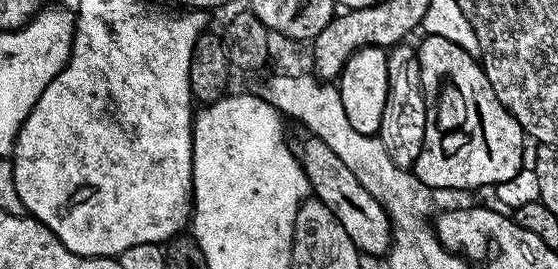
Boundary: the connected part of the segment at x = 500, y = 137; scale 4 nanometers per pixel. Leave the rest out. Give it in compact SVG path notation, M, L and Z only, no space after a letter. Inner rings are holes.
M427 35L424 40L417 50L427 96L427 128L414 175L432 189L452 187L455 191L509 182L523 163L523 126L497 101L476 56L440 35Z

